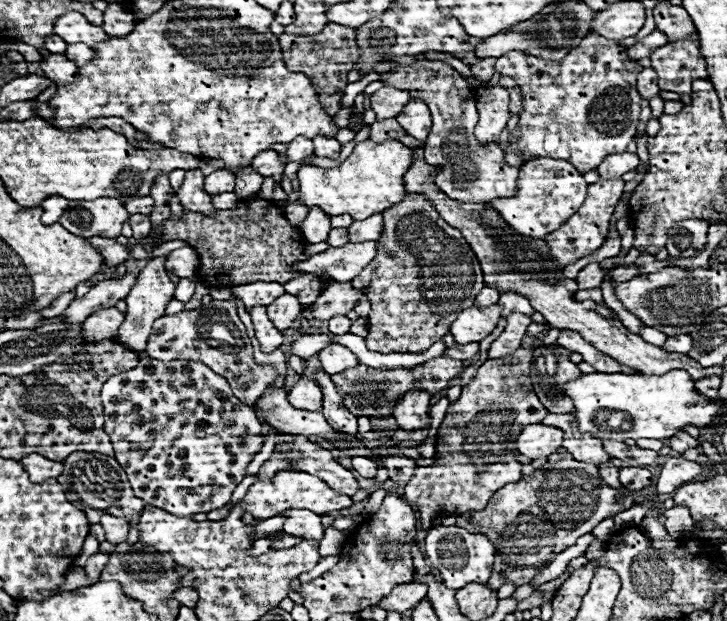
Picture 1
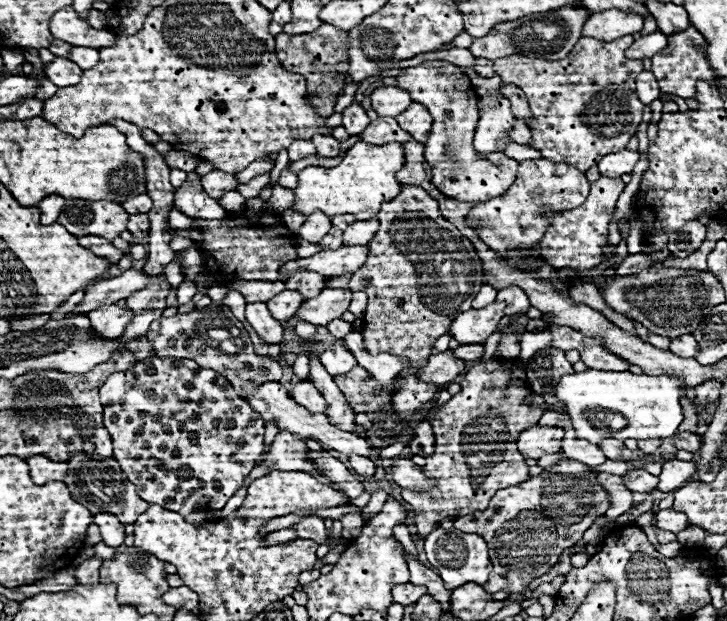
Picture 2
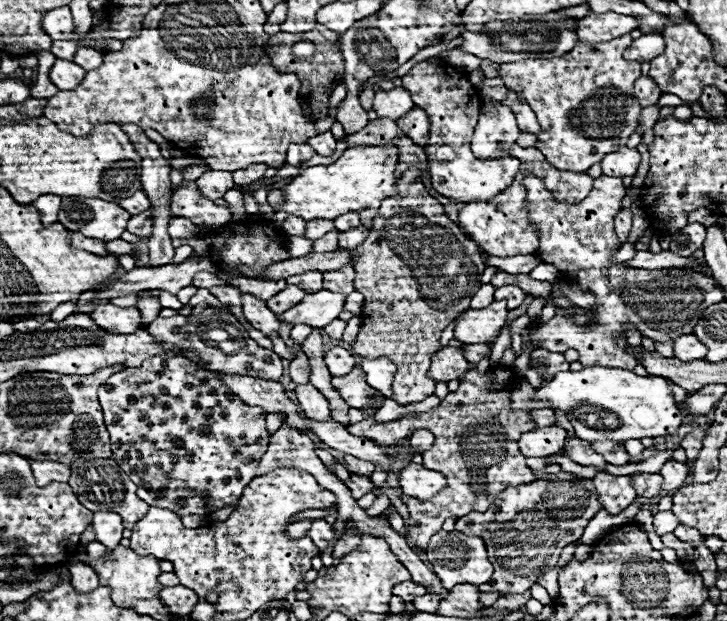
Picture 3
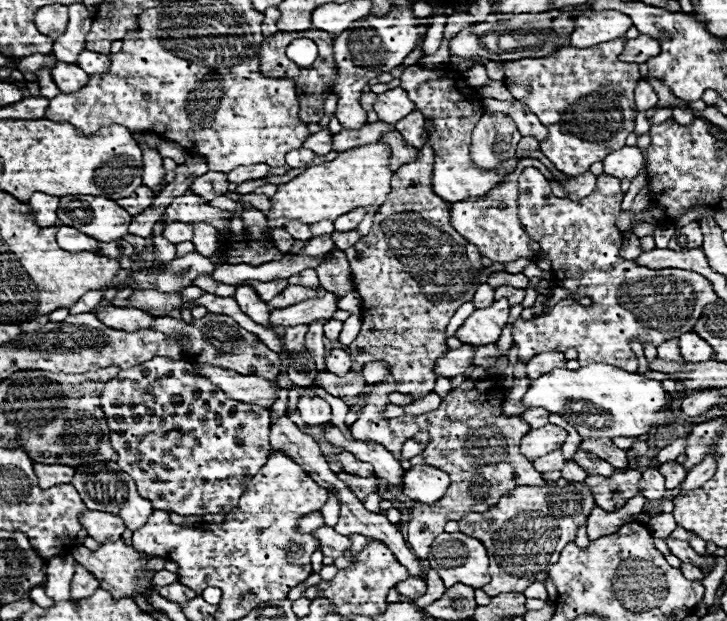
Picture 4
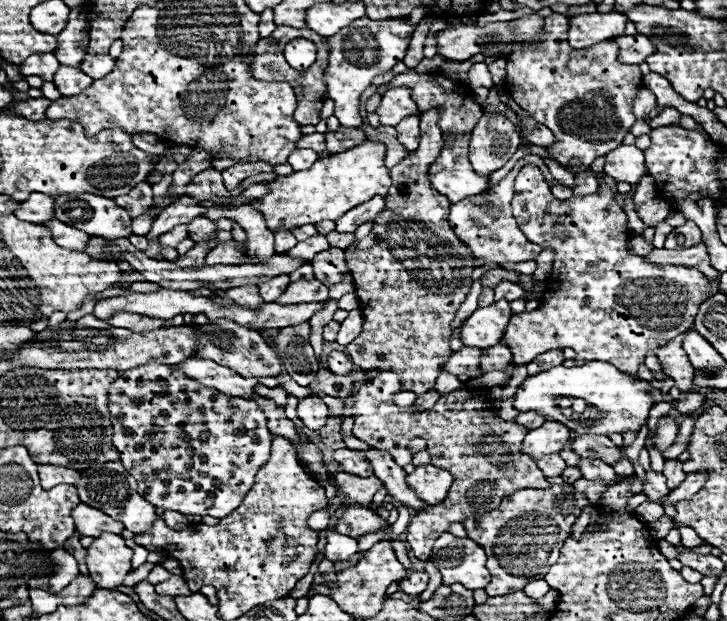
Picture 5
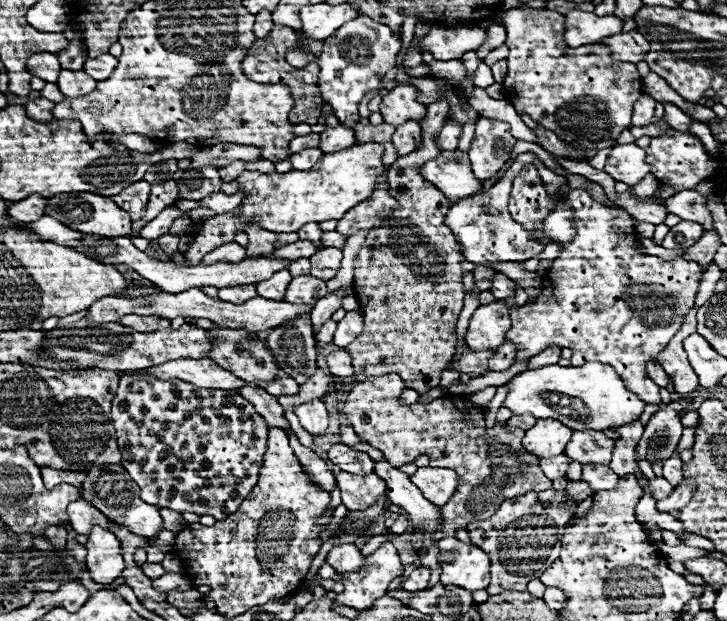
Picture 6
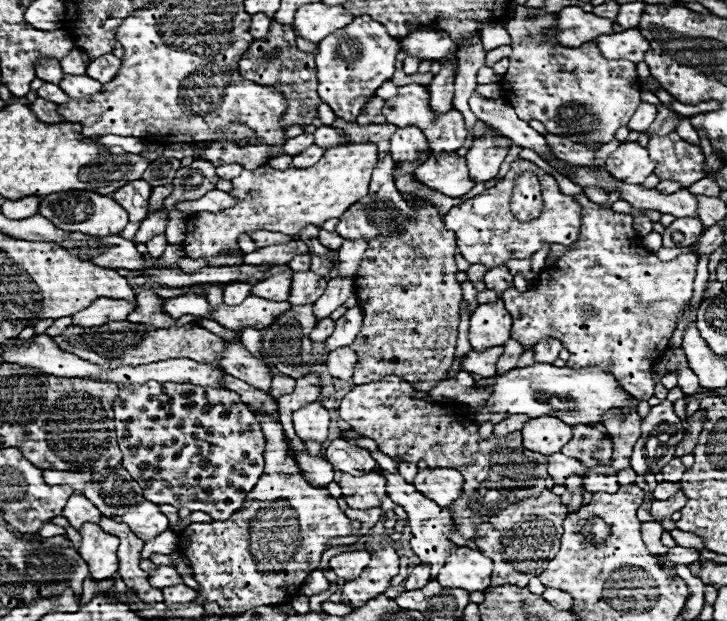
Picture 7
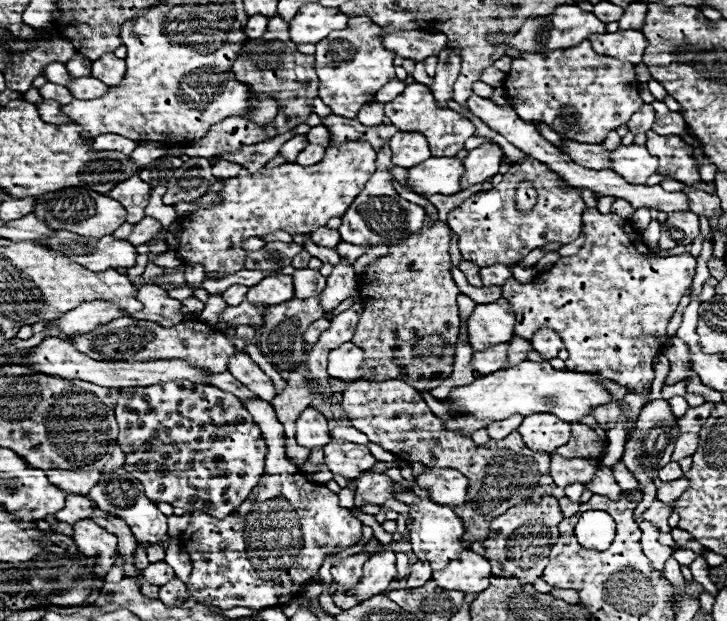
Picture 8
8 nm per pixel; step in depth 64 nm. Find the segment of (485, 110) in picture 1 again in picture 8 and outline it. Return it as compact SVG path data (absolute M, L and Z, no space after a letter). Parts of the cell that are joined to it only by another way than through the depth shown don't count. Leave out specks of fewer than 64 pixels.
M490 142L470 150L470 154L464 158L464 174L460 178L460 186L466 190L472 184L482 184L486 178L498 174L502 156L504 156L502 148Z

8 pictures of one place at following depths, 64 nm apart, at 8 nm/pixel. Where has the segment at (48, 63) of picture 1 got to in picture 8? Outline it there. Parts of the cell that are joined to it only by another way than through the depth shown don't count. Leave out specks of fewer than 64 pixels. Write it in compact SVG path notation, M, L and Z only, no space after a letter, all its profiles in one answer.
M88 76L88 78L72 78L72 84L68 84L68 90L72 90L74 98L78 100L92 100L108 94L110 86L104 86L104 82L100 82L98 78Z

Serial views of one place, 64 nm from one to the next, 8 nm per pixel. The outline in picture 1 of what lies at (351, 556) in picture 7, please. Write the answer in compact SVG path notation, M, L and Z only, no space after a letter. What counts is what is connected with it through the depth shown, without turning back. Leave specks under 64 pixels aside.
M288 510L284 522L284 532L292 536L300 536L306 540L320 540L324 536L324 528L318 514L312 514L310 510Z

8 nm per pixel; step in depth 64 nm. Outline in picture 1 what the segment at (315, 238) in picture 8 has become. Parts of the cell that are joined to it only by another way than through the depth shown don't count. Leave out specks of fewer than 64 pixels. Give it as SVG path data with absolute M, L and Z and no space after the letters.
M374 214L372 218L360 220L360 222L352 222L352 226L348 228L348 238L350 242L366 242L366 240L376 240L380 234L380 214Z

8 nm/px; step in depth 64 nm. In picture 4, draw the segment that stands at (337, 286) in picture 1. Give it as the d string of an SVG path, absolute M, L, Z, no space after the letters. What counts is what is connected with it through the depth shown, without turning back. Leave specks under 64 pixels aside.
M326 292L322 298L310 298L300 304L280 308L280 310L270 310L268 322L272 328L276 326L296 326L300 322L310 324L314 320L330 320L332 314L338 310L338 296L332 292Z

